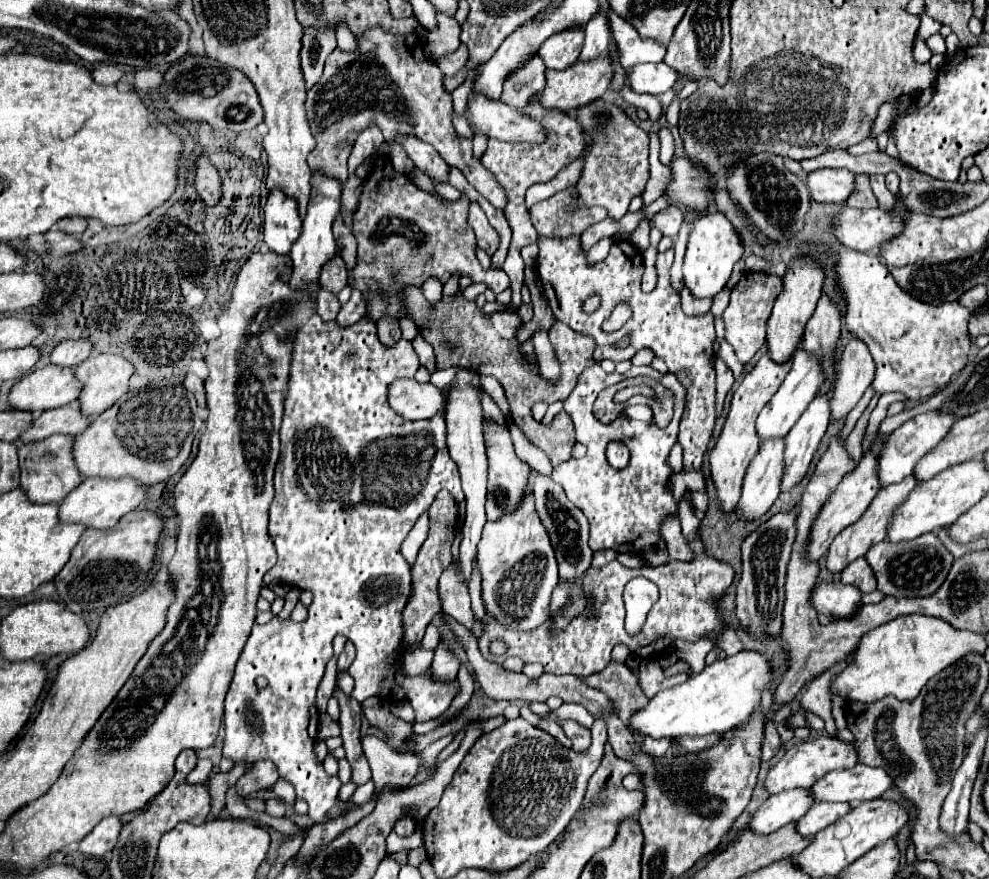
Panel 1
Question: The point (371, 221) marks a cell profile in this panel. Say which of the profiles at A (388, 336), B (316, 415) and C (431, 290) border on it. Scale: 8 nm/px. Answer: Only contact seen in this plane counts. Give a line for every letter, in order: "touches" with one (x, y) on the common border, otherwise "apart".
A: touches (387, 315)
B: touches (369, 319)
C: touches (432, 275)

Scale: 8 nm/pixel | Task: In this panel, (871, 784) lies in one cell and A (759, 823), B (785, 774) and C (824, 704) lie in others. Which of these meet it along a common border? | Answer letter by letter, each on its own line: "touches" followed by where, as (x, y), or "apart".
A: touches (813, 794)
B: touches (834, 770)
C: apart

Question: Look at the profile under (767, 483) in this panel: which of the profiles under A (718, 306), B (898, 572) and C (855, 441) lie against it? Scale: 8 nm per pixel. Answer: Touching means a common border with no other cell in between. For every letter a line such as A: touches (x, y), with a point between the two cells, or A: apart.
A: apart
B: apart
C: apart

